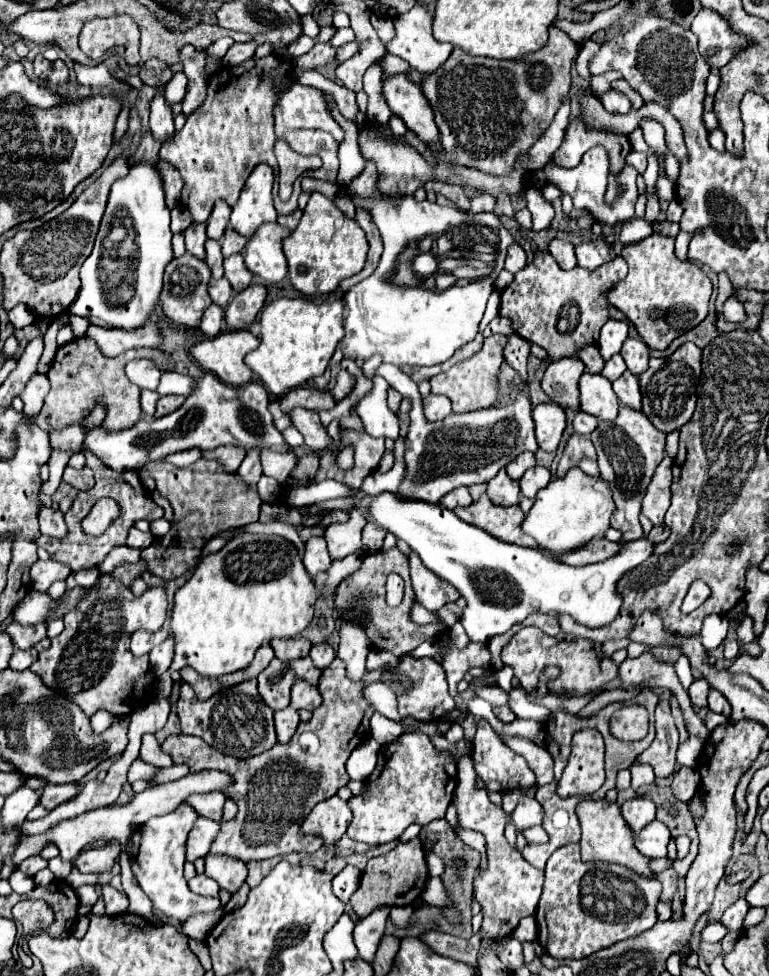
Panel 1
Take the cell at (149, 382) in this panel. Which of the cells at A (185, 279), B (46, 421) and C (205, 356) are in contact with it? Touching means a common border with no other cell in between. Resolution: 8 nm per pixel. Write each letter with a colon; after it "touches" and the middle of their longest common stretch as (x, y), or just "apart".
A: apart
B: touches (133, 359)
C: apart

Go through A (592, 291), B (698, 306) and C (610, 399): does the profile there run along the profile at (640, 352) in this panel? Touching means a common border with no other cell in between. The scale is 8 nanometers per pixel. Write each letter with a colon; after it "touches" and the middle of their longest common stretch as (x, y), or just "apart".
A: apart
B: touches (644, 343)
C: apart

